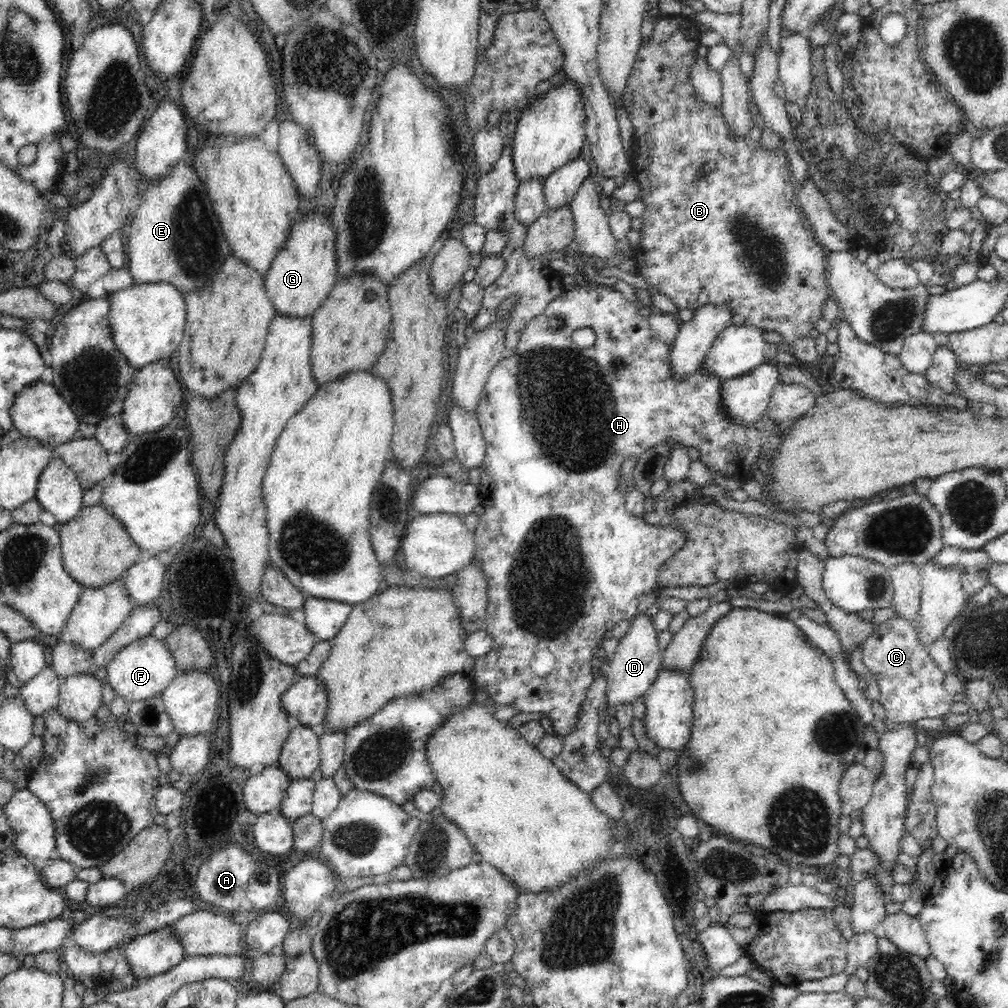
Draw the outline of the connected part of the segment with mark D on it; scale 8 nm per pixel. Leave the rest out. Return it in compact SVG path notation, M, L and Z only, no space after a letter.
M636 614L632 619L632 626L627 630L626 635L620 639L612 659L609 661L608 690L606 690L606 709L608 717L615 718L617 709L624 704L631 704L636 699L641 698L653 684L653 680L662 670L662 658L664 651L659 648L658 634L652 624L652 619L644 614Z

